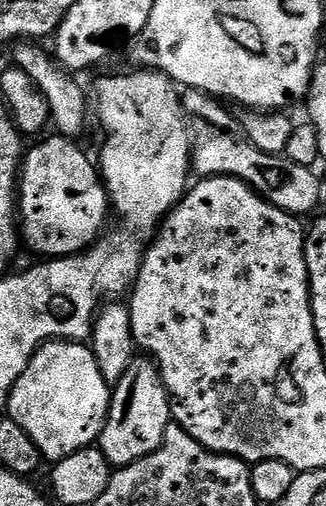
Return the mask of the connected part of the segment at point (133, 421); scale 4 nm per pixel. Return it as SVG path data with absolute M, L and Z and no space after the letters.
M134 357L109 396L109 415L99 440L102 453L114 468L131 465L159 449L169 426L169 394L161 380L161 371L151 358Z

